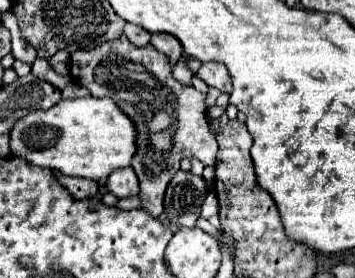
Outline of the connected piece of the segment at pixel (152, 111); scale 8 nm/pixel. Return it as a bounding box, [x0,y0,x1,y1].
[71,35,217,217]

